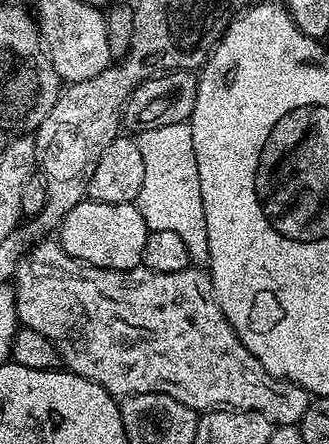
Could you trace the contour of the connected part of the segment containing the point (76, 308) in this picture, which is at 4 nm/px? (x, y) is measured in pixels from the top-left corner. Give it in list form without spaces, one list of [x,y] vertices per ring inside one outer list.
[[[36,242],[17,265],[17,319],[24,328],[39,331],[39,335],[55,343],[55,351],[59,351],[61,364],[68,372],[99,383],[118,399],[130,393],[162,393],[198,411],[224,407],[262,413],[274,426],[297,425],[303,419],[311,394],[271,375],[243,347],[215,299],[213,284],[204,268],[190,267],[174,273],[153,273],[144,267],[104,269],[68,257],[63,246],[51,242]]]

